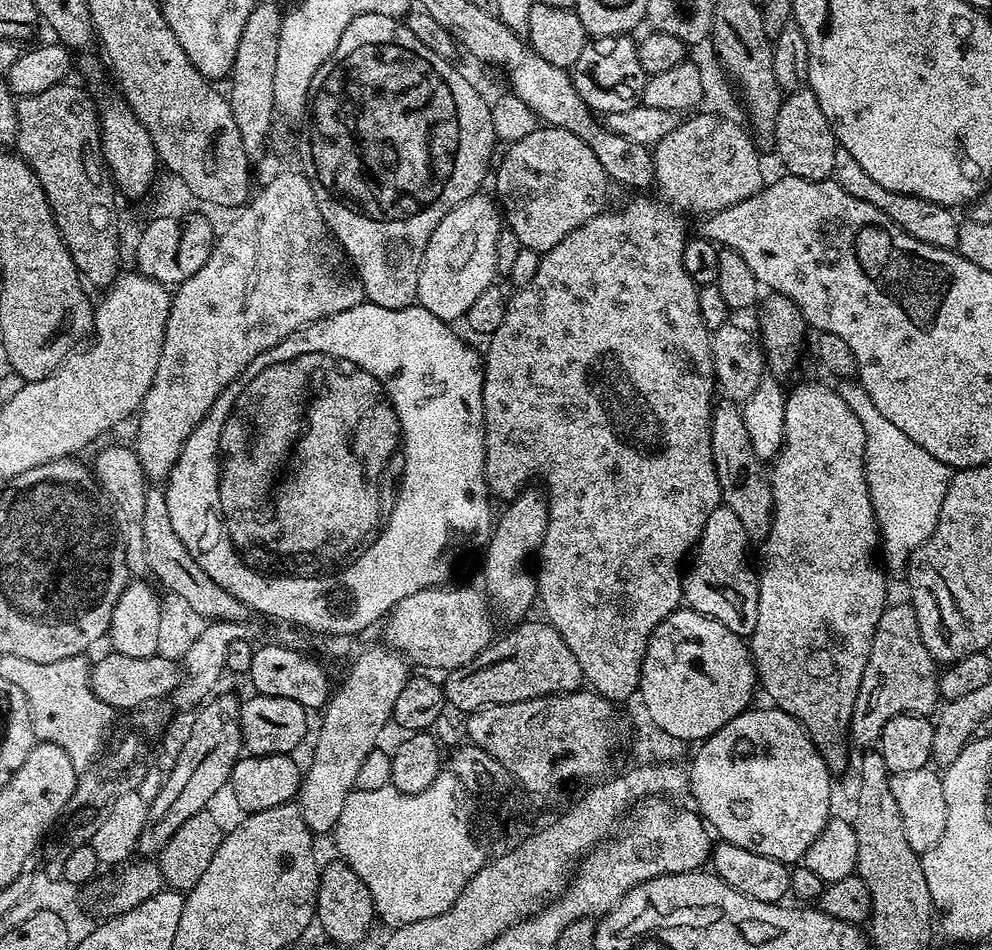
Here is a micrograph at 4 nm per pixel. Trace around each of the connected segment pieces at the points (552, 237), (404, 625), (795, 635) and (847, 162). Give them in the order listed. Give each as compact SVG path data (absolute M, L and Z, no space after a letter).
M537 126L532 133L526 134L521 140L516 140L507 145L508 153L504 156L504 161L500 164L500 169L495 169L494 180L496 176L496 192L495 199L498 201L498 207L502 213L503 223L518 238L521 248L529 248L539 254L549 252L554 246L558 246L558 242L562 242L562 238L566 238L566 234L570 234L574 230L578 230L578 226L582 226L586 222L590 222L590 218L594 218L599 212L605 211L608 200L608 188L610 189L610 181L606 170L602 170L602 162L598 162L598 158L594 154L594 150L590 150L590 146L582 138L578 138L578 134L574 134L565 128L553 128L551 126Z
M448 587L418 590L418 594L398 601L383 621L383 643L400 653L405 661L421 664L424 668L451 670L473 660L494 639L490 605L479 587Z
M800 384L787 393L784 402L784 441L779 454L770 464L770 483L772 486L772 525L763 541L764 561L758 564L758 626L754 626L750 637L752 663L756 669L759 687L769 696L771 703L786 714L790 714L808 731L808 736L819 750L820 756L829 770L839 774L848 764L850 749L850 729L854 702L858 698L858 686L862 686L862 674L870 654L874 630L878 618L882 618L889 603L888 584L884 581L885 573L878 563L878 549L881 547L880 527L876 525L876 515L872 509L868 487L864 478L864 443L866 434L862 422L854 418L854 410L842 402L839 391L828 384Z
M837 147L834 154L832 176L836 183L842 186L842 190L846 190L846 194L854 194L854 198L862 198L862 202L870 202L870 206L882 210L882 214L886 214L890 222L906 230L906 234L918 238L918 242L926 242L939 248L955 249L961 221L956 220L957 213L953 209L944 208L941 204L935 204L926 198L903 196L894 190L886 190L886 186L878 186L878 182L874 182L874 178L870 178L870 174L866 174L866 170L858 166L858 161L850 158L850 154L842 147Z

